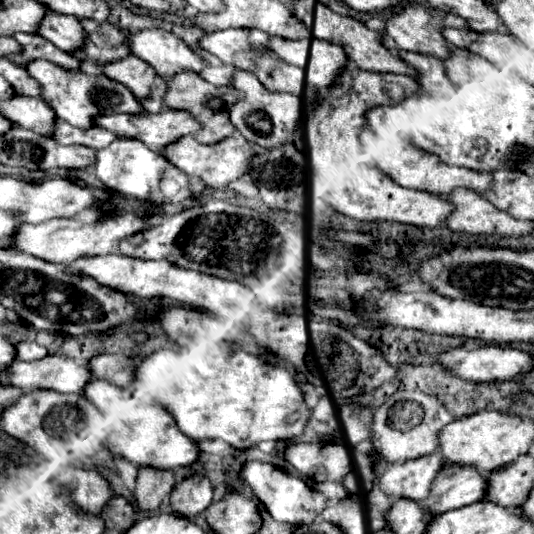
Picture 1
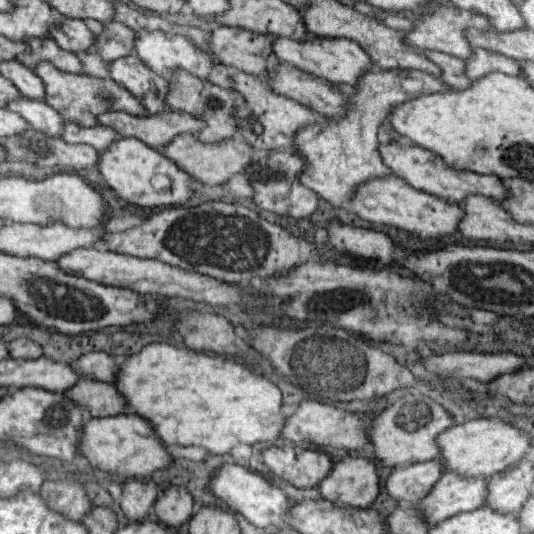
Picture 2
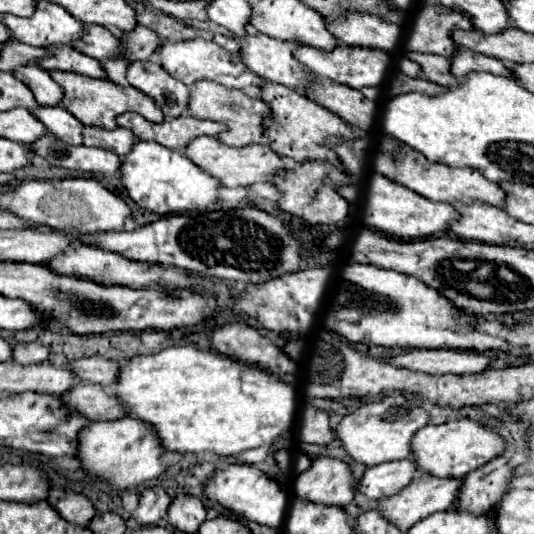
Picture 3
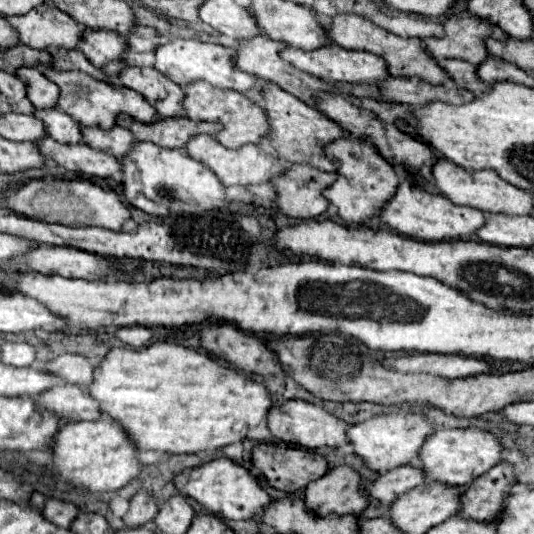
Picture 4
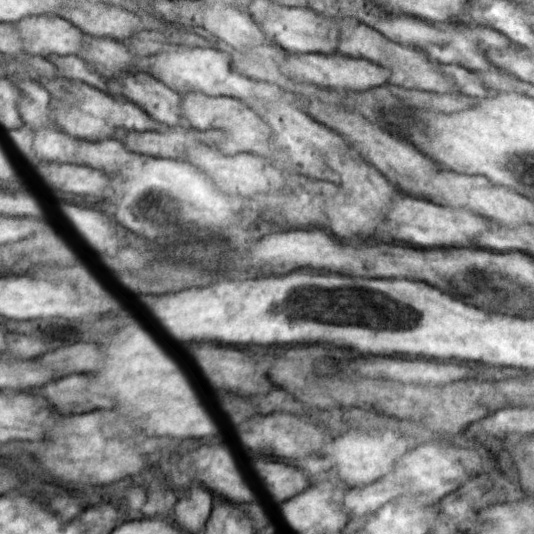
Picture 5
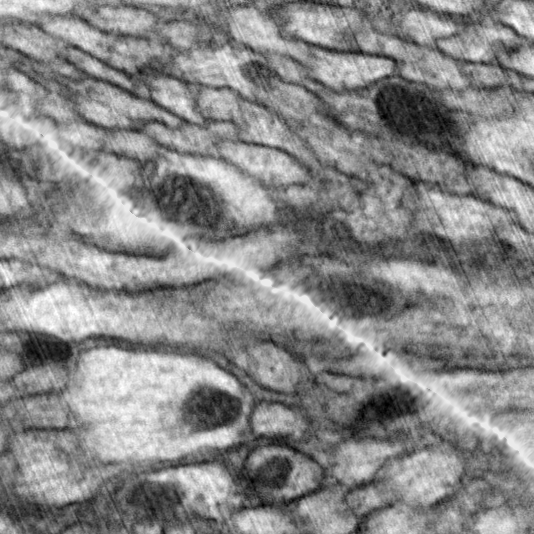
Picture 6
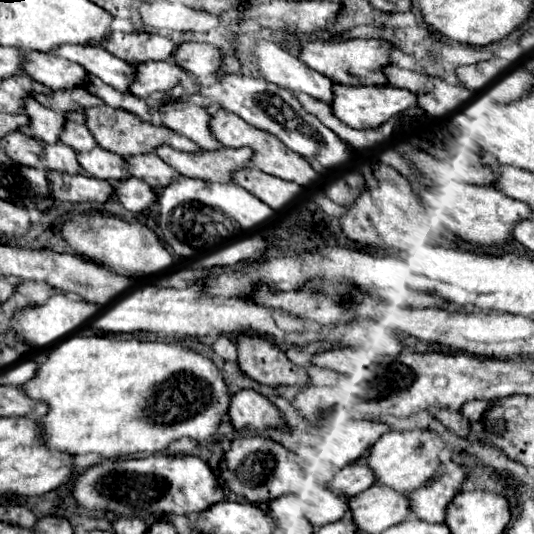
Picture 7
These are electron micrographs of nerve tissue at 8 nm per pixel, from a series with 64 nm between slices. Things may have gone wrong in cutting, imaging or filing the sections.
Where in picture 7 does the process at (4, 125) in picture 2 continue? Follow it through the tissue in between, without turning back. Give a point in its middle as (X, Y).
(55, 157)

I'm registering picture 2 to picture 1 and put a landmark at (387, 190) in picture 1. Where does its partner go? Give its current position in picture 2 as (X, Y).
(394, 193)

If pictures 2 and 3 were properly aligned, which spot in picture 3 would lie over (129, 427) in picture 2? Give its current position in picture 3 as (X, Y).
(142, 429)

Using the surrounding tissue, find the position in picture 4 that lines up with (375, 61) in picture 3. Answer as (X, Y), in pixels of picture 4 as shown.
(352, 57)

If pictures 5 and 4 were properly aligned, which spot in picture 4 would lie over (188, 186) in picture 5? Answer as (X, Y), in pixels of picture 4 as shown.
(200, 177)

